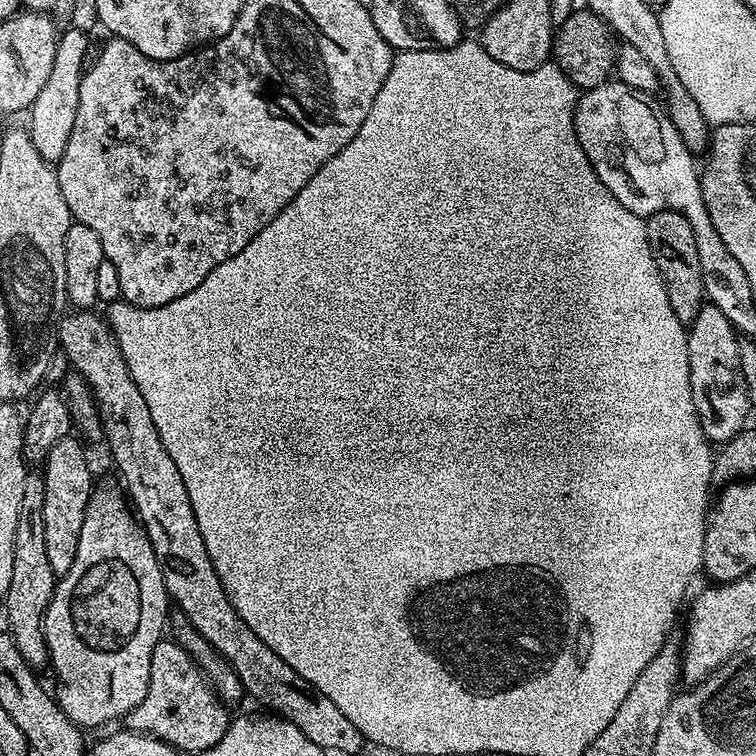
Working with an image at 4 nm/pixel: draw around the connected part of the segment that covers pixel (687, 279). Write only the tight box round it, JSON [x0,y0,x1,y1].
[646,210,706,326]

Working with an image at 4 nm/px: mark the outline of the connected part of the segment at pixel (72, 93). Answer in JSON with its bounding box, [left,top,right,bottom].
[28,26,89,164]

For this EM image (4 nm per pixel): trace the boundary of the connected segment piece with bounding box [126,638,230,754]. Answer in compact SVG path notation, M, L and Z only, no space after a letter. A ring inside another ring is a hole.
M162 638L154 646L154 654L150 654L150 686L146 698L128 712L126 728L129 732L158 738L181 753L197 754L209 750L226 734L230 715L224 708L227 708L225 701L212 691L212 685L192 655L175 639Z

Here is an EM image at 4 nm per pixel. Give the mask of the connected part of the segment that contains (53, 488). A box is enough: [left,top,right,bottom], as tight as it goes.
[42,435,94,578]

